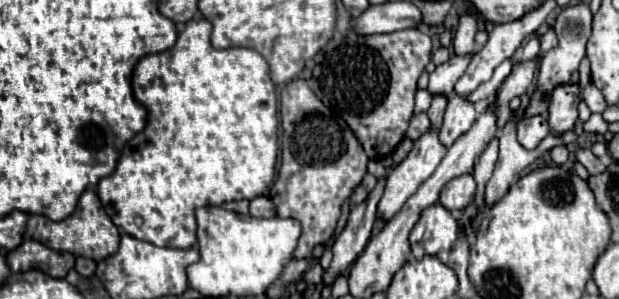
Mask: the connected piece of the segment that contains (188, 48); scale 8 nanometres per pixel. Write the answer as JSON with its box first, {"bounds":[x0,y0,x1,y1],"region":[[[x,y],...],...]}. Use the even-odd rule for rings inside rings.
{"bounds":[97,18,279,250],"region":[[[193,18],[191,22],[185,24],[185,30],[179,32],[177,44],[171,50],[165,50],[159,54],[149,54],[149,56],[139,60],[139,64],[135,66],[135,72],[133,72],[133,94],[135,94],[135,100],[141,102],[149,112],[147,126],[143,132],[139,132],[133,140],[127,142],[115,172],[97,184],[97,192],[99,192],[99,198],[103,202],[105,212],[109,214],[109,218],[113,220],[113,224],[117,228],[125,230],[125,234],[131,234],[133,238],[151,242],[155,246],[183,248],[185,250],[197,242],[195,208],[219,206],[223,202],[231,202],[231,200],[253,200],[257,196],[263,196],[265,190],[271,186],[271,182],[275,178],[275,164],[277,164],[277,152],[279,152],[279,144],[277,144],[279,142],[279,138],[277,138],[277,124],[279,124],[277,122],[277,94],[275,94],[275,84],[269,78],[269,64],[265,62],[265,58],[259,52],[249,50],[249,48],[227,48],[227,50],[213,48],[211,46],[211,22],[205,18]],[[135,216],[143,218],[143,226],[133,224]]]}

